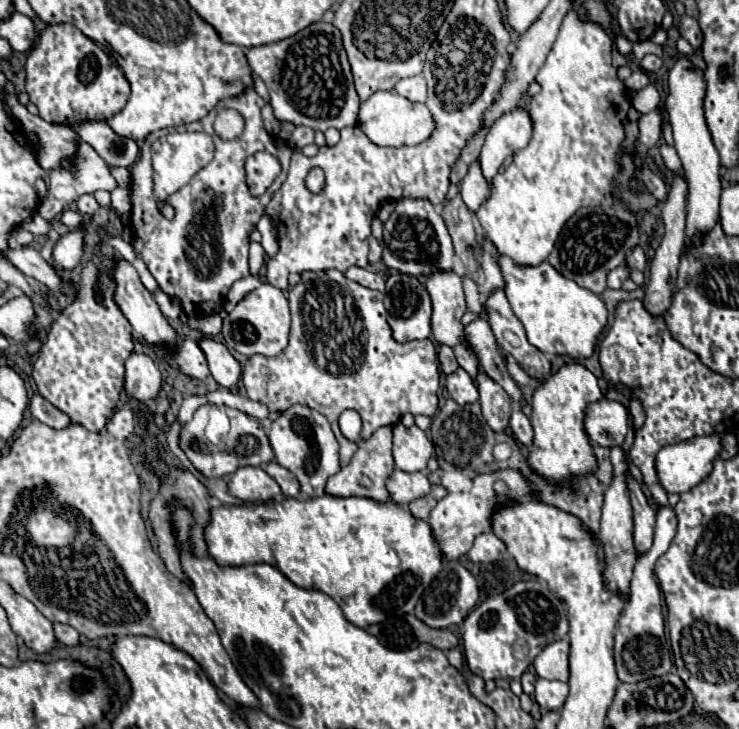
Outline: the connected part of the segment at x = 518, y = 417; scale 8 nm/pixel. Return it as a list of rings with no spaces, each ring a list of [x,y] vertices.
[[[513,410],[511,420],[509,420],[509,428],[513,432],[513,438],[519,444],[523,444],[525,448],[531,446],[531,442],[533,442],[533,428],[531,428],[529,418],[521,410]]]

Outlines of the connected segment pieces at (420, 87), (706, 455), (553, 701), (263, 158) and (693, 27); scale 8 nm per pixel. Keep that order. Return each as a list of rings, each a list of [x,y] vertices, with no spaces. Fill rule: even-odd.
[[[411,76],[411,78],[403,78],[395,84],[393,88],[399,96],[411,100],[411,102],[425,102],[427,98],[427,86],[425,86],[425,78],[419,76]]]
[[[709,434],[709,436],[701,436],[701,438],[691,438],[679,444],[671,444],[665,446],[657,452],[655,456],[655,468],[657,468],[657,480],[661,484],[663,490],[667,492],[687,492],[693,486],[697,486],[697,482],[701,482],[701,478],[705,478],[705,474],[709,474],[713,460],[717,458],[719,450],[721,450],[721,436],[719,434]]]
[[[537,678],[535,700],[545,710],[559,710],[567,698],[567,684],[559,680]]]
[[[267,152],[251,154],[245,160],[243,168],[245,168],[245,180],[249,186],[249,192],[253,196],[261,196],[279,174],[279,162]]]
[[[689,14],[681,16],[681,18],[679,18],[679,30],[681,30],[681,36],[683,36],[693,48],[701,48],[701,44],[703,44],[703,32],[701,32],[701,28],[699,28],[699,24],[697,24],[695,18],[691,18]]]

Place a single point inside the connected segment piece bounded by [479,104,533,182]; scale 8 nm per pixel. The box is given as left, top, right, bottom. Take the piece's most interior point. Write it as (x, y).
(513, 130)

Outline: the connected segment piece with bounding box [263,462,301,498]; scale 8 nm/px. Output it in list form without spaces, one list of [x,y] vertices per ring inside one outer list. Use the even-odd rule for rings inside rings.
[[[269,462],[263,466],[263,470],[275,478],[275,482],[281,486],[283,494],[285,496],[291,496],[291,498],[297,498],[301,494],[301,488],[299,488],[299,482],[295,478],[295,474],[291,474],[289,470],[285,470],[283,466],[279,466],[277,462]]]

